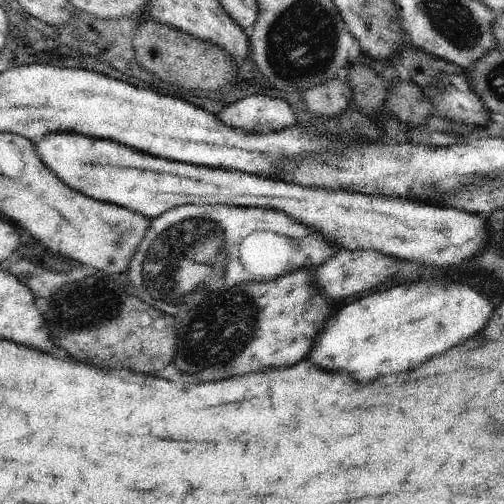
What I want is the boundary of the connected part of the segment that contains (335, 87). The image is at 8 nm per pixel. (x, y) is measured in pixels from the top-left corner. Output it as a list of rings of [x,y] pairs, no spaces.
[[[336,79],[329,80],[323,85],[302,94],[302,100],[306,100],[306,106],[316,116],[342,116],[351,106],[353,88],[345,82]]]

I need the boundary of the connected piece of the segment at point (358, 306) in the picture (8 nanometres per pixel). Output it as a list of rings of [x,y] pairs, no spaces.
[[[432,280],[396,286],[358,298],[332,314],[314,338],[310,362],[326,372],[346,370],[350,378],[360,380],[358,384],[374,382],[382,376],[422,366],[432,356],[478,334],[488,324],[494,308],[494,300],[488,294],[462,284]]]

